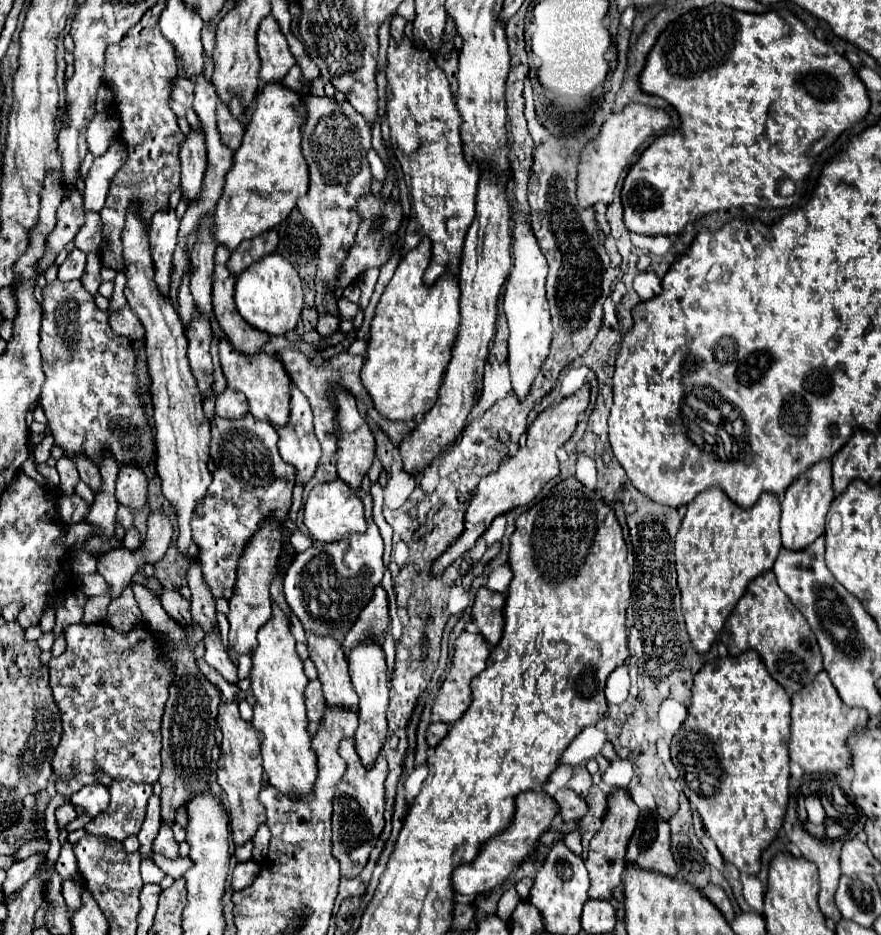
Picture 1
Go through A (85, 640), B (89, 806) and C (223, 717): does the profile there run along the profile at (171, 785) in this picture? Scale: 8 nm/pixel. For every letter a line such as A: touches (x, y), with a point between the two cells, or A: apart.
A: touches (161, 723)
B: apart
C: touches (217, 708)

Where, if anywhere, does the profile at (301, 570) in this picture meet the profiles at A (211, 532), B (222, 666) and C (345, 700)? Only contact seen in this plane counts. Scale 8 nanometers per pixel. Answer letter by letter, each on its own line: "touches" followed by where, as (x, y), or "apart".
A: touches (290, 563)
B: apart
C: touches (325, 635)

